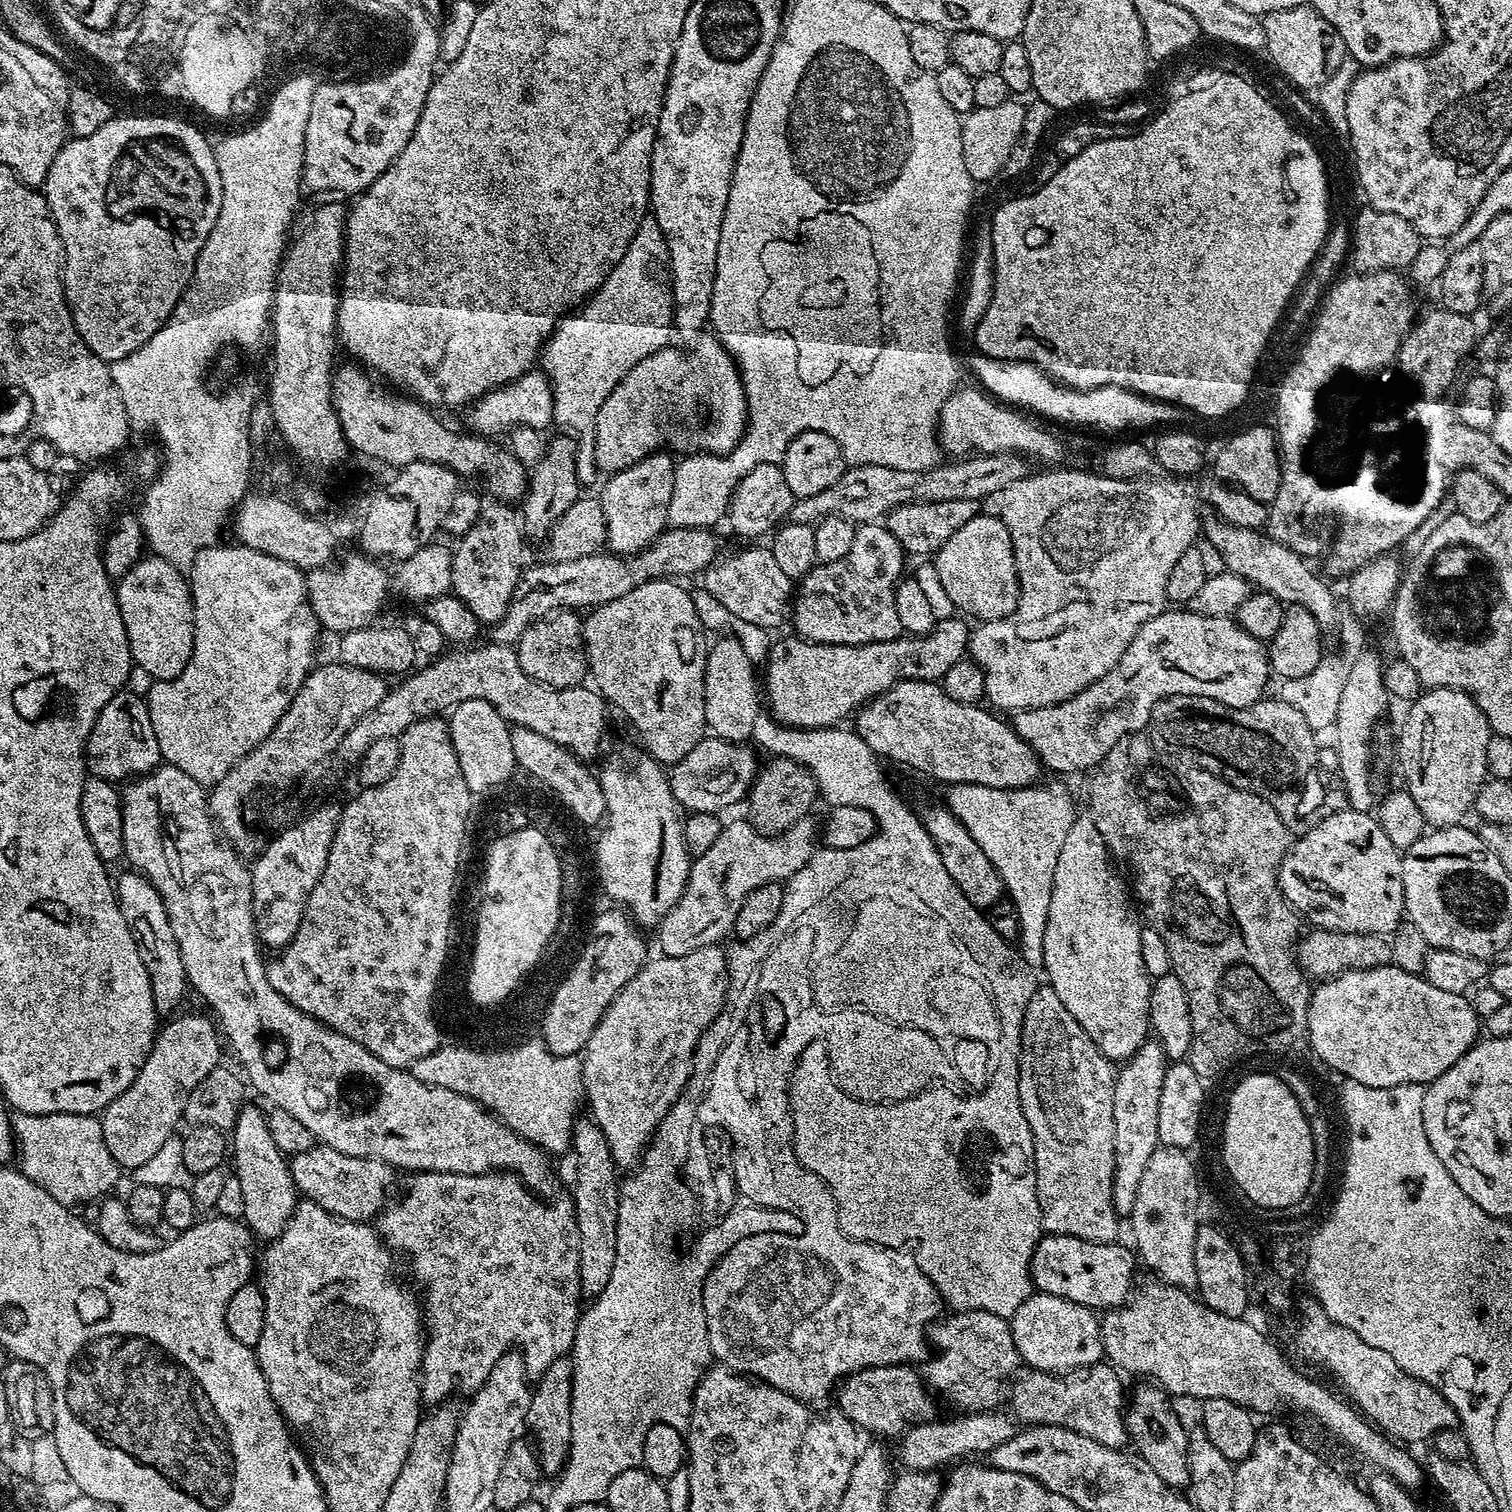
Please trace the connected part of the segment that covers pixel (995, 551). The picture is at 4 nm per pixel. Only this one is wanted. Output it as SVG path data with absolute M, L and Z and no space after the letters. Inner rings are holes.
M999 515L975 516L950 542L942 546L934 557L938 570L938 582L950 598L953 609L960 608L977 621L1001 620L1011 614L1020 601L1020 579L1016 573L1014 546L1010 542L1010 530L1006 530ZM972 615L972 616L971 616Z

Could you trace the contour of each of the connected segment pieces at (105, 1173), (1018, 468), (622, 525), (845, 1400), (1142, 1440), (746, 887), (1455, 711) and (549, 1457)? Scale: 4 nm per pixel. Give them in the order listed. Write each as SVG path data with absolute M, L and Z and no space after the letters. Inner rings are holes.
M16 1112L12 1116L12 1134L15 1147L18 1149L18 1160L20 1156L19 1171L23 1172L26 1178L30 1178L30 1182L42 1186L42 1190L46 1190L46 1194L50 1194L54 1202L77 1206L76 1204L88 1204L91 1200L99 1201L111 1193L108 1191L122 1175L120 1165L116 1164L114 1156L106 1148L102 1126L95 1115Z
M995 452L990 456L983 454L973 454L967 458L956 458L951 461L953 464L941 462L934 468L926 470L890 470L890 466L866 466L857 464L849 467L834 482L834 486L829 486L827 490L822 490L818 494L810 494L810 498L802 498L793 503L788 511L788 520L794 524L815 525L817 520L827 516L841 516L852 521L859 526L873 522L883 521L890 510L894 510L903 504L913 504L914 502L950 502L951 500L974 500L983 501L983 496L999 497L1014 482L1032 475L1034 464L1029 457L1021 456L1019 452Z
M667 451L652 452L634 466L607 477L604 489L598 493L602 514L606 518L608 539L606 548L618 556L633 556L649 548L652 541L669 527L670 494L674 494L674 474L677 461Z
M891 1364L877 1368L864 1368L843 1381L838 1388L840 1404L838 1410L855 1424L857 1429L873 1432L873 1437L899 1437L906 1426L915 1426L928 1421L937 1415L932 1405L933 1393L926 1387L921 1373L907 1364Z
M1140 1382L1132 1392L1132 1401L1126 1404L1126 1431L1131 1447L1166 1482L1177 1490L1187 1489L1190 1482L1190 1462L1186 1458L1189 1429L1184 1428L1178 1413L1172 1409L1173 1397L1152 1382Z
M812 818L799 820L790 830L786 830L777 836L763 836L754 830L747 819L733 820L724 824L722 834L718 834L718 839L712 843L710 850L706 854L695 857L692 860L692 869L686 882L686 890L682 898L666 914L664 921L660 923L658 935L660 935L659 951L666 956L681 956L682 954L694 954L694 950L702 950L702 946L720 944L723 936L733 931L738 918L738 910L742 910L742 902L754 894L760 886L767 884L778 884L786 882L810 858L818 851L818 824Z
M1429 688L1421 691L1417 700L1407 705L1404 725L1400 728L1400 772L1404 775L1403 787L1418 802L1425 825L1433 829L1450 828L1460 820L1476 803L1478 790L1489 779L1486 766L1486 744L1494 734L1488 726L1486 714L1460 688Z
M565 1358L553 1362L535 1381L528 1407L527 1431L532 1431L536 1461L545 1477L559 1476L568 1462L570 1450L570 1398L572 1397L572 1361Z

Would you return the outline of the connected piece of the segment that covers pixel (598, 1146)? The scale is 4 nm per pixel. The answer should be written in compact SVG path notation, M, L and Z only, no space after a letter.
M591 1118L577 1119L572 1128L572 1148L576 1152L576 1185L570 1199L578 1222L578 1254L580 1255L580 1291L585 1297L595 1298L606 1290L614 1258L618 1258L618 1206L621 1181L616 1180L618 1165L610 1146Z

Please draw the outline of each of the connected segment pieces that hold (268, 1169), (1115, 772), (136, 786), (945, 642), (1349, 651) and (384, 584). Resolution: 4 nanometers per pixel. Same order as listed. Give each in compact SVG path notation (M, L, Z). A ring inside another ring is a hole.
M252 1102L245 1103L240 1109L236 1124L230 1129L230 1164L236 1167L233 1168L234 1174L242 1182L242 1194L246 1205L243 1223L248 1225L249 1232L257 1241L271 1242L278 1239L282 1230L286 1230L292 1215L296 1213L298 1193L289 1161L284 1153L278 1150L278 1146L274 1146L274 1138L270 1138L270 1126L265 1109L255 1108Z
M1133 734L1122 738L1122 742L1116 743L1114 750L1110 750L1110 754L1106 754L1106 758L1102 758L1102 762L1096 765L1091 773L1092 781L1088 784L1086 812L1091 816L1094 826L1098 826L1098 834L1102 834L1109 852L1121 865L1124 863L1132 871L1130 888L1142 909L1143 919L1151 928L1158 930L1158 934L1162 934L1166 941L1166 947L1170 950L1172 975L1180 979L1182 986L1186 986L1186 998L1190 1002L1193 1042L1186 1062L1200 1075L1201 1080L1211 1082L1215 1076L1222 1075L1227 1068L1234 1067L1247 1056L1260 1056L1263 1052L1284 1052L1287 1048L1294 1047L1308 1031L1310 984L1307 984L1309 981L1306 973L1296 958L1298 941L1302 936L1302 917L1288 905L1280 889L1280 863L1292 847L1294 836L1289 832L1286 822L1278 818L1278 810L1274 810L1270 802L1258 798L1258 794L1228 784L1223 778L1207 772L1195 762L1187 764L1186 761L1155 748L1146 737L1144 734Z
M164 764L146 776L133 779L123 789L122 803L124 805L122 810L122 818L124 819L122 822L123 859L129 860L132 863L129 865L135 871L143 872L144 877L158 890L158 894L166 906L166 914L170 914L170 927L174 929L174 938L178 938L178 950L182 950L182 966L186 966L191 991L193 993L196 991L212 1007L211 1015L218 1021L218 1028L223 1039L227 1043L228 1040L232 1043L232 1048L236 1051L241 1066L244 1067L245 1073L243 1072L243 1075L246 1077L247 1083L251 1087L253 1084L269 1100L269 1105L272 1108L281 1108L286 1110L286 1114L294 1114L294 1118L298 1118L298 1122L303 1122L306 1130L310 1130L310 1134L314 1134L319 1143L330 1146L342 1154L350 1154L363 1160L380 1160L383 1164L392 1165L396 1170L409 1168L407 1171L412 1174L417 1172L453 1172L467 1176L481 1176L484 1172L511 1172L513 1176L519 1176L526 1187L537 1196L552 1198L557 1195L556 1172L552 1169L553 1157L543 1148L539 1148L537 1144L532 1144L514 1130L510 1130L497 1116L482 1107L478 1101L466 1098L454 1090L431 1088L418 1082L418 1078L414 1078L411 1071L386 1066L386 1062L382 1062L382 1058L374 1058L374 1054L370 1054L370 1050L366 1050L366 1046L358 1046L358 1042L338 1034L332 1028L327 1028L322 1022L315 1020L313 1016L307 1016L305 1012L298 1010L290 1002L286 1002L286 998L282 998L282 994L278 994L278 990L274 990L274 986L270 986L265 957L260 957L262 945L256 939L256 918L252 915L252 873L249 865L240 861L243 860L241 853L237 852L224 839L220 829L216 827L215 819L208 810L208 792L205 785L194 782L194 778L190 778L190 774L178 770L173 764Z
M937 620L925 636L901 635L898 640L874 642L862 646L834 646L833 644L815 644L812 640L791 638L780 640L768 652L768 669L762 672L762 688L766 693L766 704L772 716L781 724L791 728L830 728L844 722L848 716L860 711L870 700L883 696L899 680L943 681L946 670L954 662L965 659L970 648L969 621Z
M1352 614L1341 615L1336 631L1336 638L1340 644L1338 650L1334 652L1323 653L1318 662L1318 666L1314 668L1305 677L1288 679L1283 681L1279 686L1279 699L1289 702L1296 710L1301 711L1302 716L1309 722L1311 728L1315 732L1328 731L1335 725L1338 714L1338 707L1344 689L1344 685L1348 679L1348 675L1356 663L1356 659L1366 649L1366 628L1359 617Z
M360 550L354 552L353 556L346 557L340 565L337 563L335 566L313 568L307 573L308 601L314 610L316 621L320 623L320 627L325 633L336 632L335 634L343 634L350 630L369 627L375 621L372 619L383 610L384 603L388 600L390 576L389 573L388 576L384 573L383 566L385 565L377 562L375 559L369 558Z

